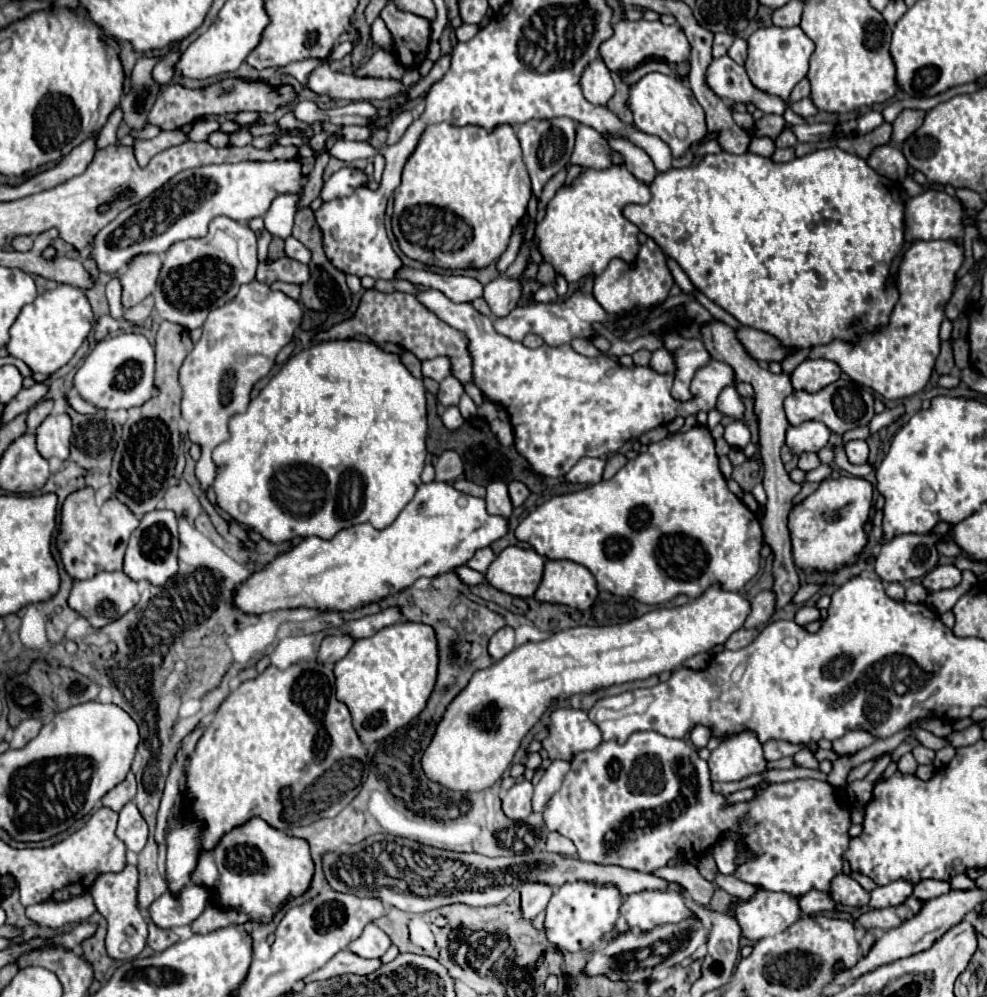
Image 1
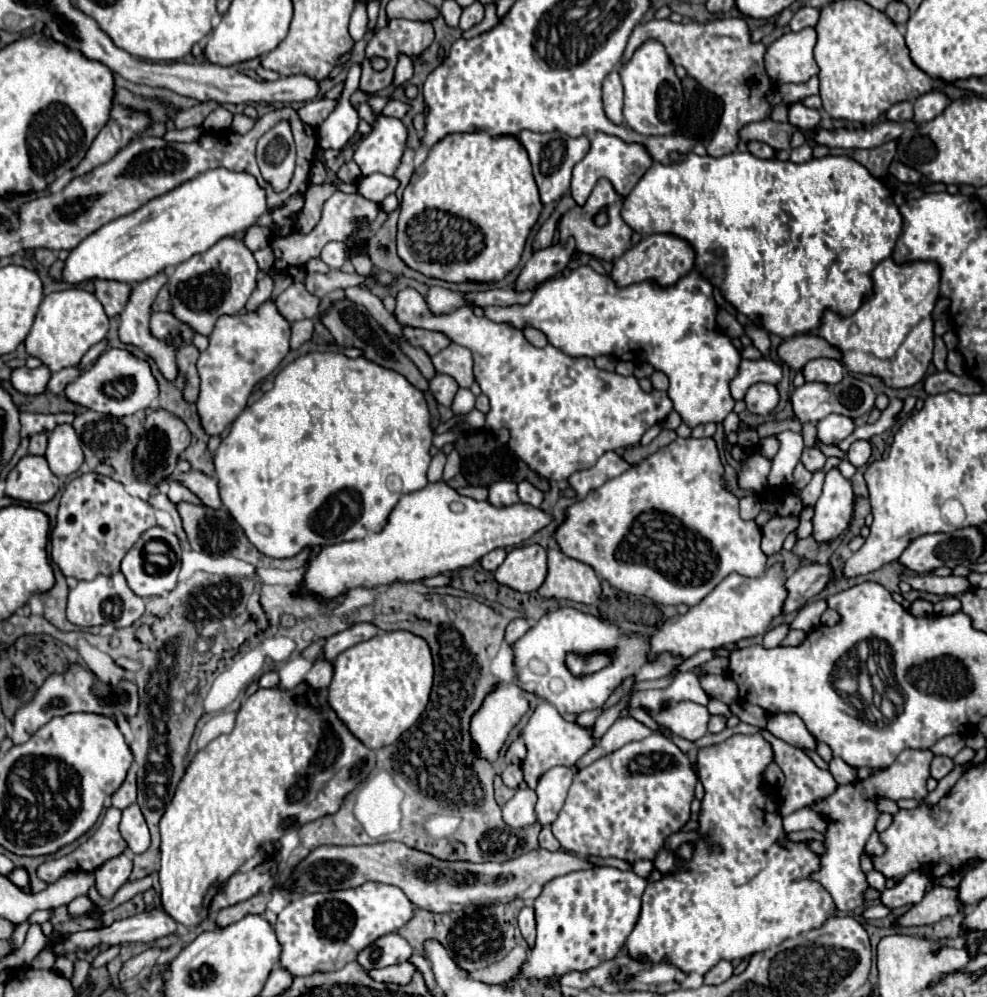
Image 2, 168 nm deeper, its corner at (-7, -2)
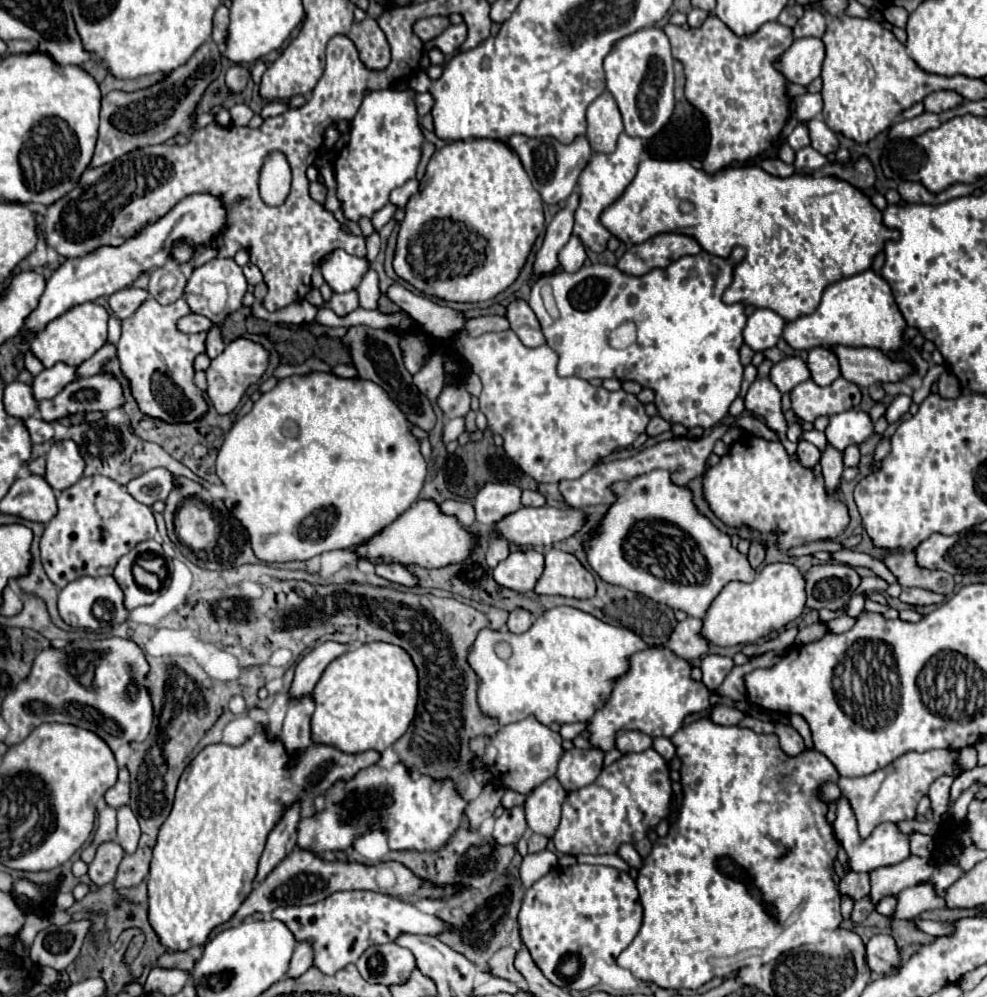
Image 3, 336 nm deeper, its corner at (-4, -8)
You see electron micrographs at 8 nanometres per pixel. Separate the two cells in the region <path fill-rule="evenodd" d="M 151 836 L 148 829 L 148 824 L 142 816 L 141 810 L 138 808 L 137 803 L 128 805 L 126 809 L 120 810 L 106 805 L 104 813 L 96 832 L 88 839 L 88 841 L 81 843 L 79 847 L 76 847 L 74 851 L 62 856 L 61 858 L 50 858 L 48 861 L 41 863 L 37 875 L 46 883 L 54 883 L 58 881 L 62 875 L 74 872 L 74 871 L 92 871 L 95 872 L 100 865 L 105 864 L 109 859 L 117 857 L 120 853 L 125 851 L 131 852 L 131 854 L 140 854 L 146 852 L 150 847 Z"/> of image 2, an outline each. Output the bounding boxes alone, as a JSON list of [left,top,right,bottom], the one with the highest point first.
[[119,803,151,854],[37,804,128,884]]

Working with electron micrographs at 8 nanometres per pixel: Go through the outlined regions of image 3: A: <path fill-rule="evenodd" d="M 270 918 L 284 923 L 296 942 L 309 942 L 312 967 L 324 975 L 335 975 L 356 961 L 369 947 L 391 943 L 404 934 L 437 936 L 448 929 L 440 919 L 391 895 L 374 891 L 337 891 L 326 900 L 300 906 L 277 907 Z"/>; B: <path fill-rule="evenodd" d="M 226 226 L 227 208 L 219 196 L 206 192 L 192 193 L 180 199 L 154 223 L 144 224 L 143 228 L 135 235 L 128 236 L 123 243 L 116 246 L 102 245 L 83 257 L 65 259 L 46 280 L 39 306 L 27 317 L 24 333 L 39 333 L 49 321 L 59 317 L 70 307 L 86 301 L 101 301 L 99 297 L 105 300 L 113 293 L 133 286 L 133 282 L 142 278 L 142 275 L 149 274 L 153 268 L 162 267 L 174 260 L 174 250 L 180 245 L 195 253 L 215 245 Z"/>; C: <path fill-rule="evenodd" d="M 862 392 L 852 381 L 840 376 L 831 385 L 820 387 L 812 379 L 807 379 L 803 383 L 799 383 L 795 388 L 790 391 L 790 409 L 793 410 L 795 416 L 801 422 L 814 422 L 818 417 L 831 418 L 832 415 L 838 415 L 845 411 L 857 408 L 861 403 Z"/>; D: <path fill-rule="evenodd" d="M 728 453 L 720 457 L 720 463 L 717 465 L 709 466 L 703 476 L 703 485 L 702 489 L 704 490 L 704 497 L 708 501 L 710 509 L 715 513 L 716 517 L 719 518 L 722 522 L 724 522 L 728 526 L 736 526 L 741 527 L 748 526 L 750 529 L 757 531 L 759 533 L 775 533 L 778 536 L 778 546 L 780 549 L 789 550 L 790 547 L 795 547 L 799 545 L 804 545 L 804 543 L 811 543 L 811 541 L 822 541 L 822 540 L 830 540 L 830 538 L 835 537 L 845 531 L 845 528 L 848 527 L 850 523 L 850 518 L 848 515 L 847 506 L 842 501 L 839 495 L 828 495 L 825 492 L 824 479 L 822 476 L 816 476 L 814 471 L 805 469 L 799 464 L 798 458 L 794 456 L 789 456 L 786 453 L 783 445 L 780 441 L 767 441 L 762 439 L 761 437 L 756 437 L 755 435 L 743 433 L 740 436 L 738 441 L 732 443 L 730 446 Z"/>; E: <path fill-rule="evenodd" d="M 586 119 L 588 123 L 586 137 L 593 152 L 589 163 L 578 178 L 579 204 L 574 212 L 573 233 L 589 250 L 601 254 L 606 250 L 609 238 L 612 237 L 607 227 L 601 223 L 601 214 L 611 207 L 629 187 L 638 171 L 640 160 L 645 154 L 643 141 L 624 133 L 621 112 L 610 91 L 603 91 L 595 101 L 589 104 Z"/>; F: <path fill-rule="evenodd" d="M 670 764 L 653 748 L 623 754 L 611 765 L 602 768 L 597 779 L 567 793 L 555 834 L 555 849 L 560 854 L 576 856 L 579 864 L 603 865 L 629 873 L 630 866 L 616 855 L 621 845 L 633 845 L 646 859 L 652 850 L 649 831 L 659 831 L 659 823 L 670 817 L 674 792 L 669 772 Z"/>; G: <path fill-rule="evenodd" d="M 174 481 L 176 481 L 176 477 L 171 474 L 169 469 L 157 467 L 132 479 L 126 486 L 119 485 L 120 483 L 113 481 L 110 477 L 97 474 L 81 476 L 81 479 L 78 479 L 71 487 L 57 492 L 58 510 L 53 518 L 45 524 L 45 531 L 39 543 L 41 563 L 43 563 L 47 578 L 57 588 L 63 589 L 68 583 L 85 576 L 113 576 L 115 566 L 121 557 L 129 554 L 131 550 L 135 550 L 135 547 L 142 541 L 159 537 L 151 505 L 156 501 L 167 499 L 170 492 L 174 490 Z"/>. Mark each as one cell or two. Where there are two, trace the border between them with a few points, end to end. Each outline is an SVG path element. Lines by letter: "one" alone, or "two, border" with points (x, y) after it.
A: one
B: one
C: one
D: one
E: two, border (623, 132), (617, 137), (615, 148), (611, 152), (593, 151)
F: two, border (615, 854), (581, 853), (576, 856)
G: two, border (126, 486), (126, 490), (134, 498), (150, 507)

